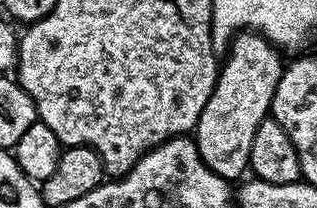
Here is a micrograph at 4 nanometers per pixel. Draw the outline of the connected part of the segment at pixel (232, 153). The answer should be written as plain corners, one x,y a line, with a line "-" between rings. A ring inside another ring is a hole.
240,32
231,40
231,45
221,62
219,79
215,82
213,92
201,112
193,131
193,141
199,150
199,161
204,162
221,180
227,178
242,179
249,170
249,147
253,145
253,132
257,132
257,124
268,117
273,92
277,88
277,80
283,75
284,59
279,59
280,51
272,46
266,38
254,32

